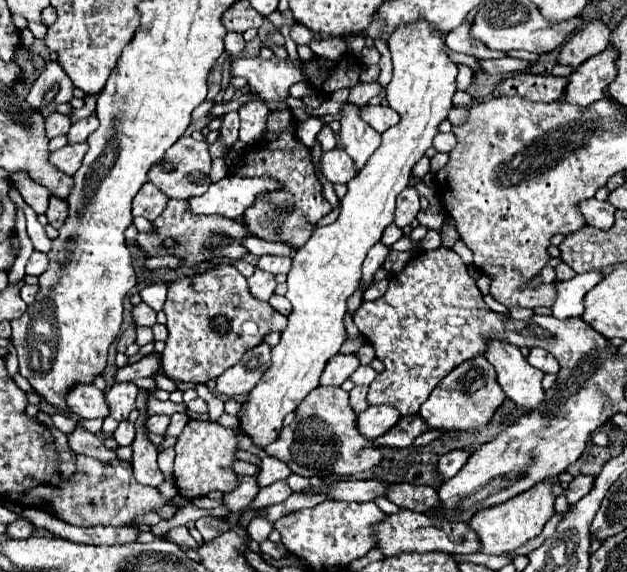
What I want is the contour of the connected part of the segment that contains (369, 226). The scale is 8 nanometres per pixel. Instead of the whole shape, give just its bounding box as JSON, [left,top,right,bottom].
[237,19,457,447]

